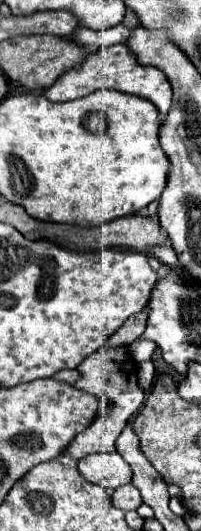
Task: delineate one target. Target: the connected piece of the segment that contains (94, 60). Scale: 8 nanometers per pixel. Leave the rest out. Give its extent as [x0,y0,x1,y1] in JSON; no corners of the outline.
[43,45,171,119]

